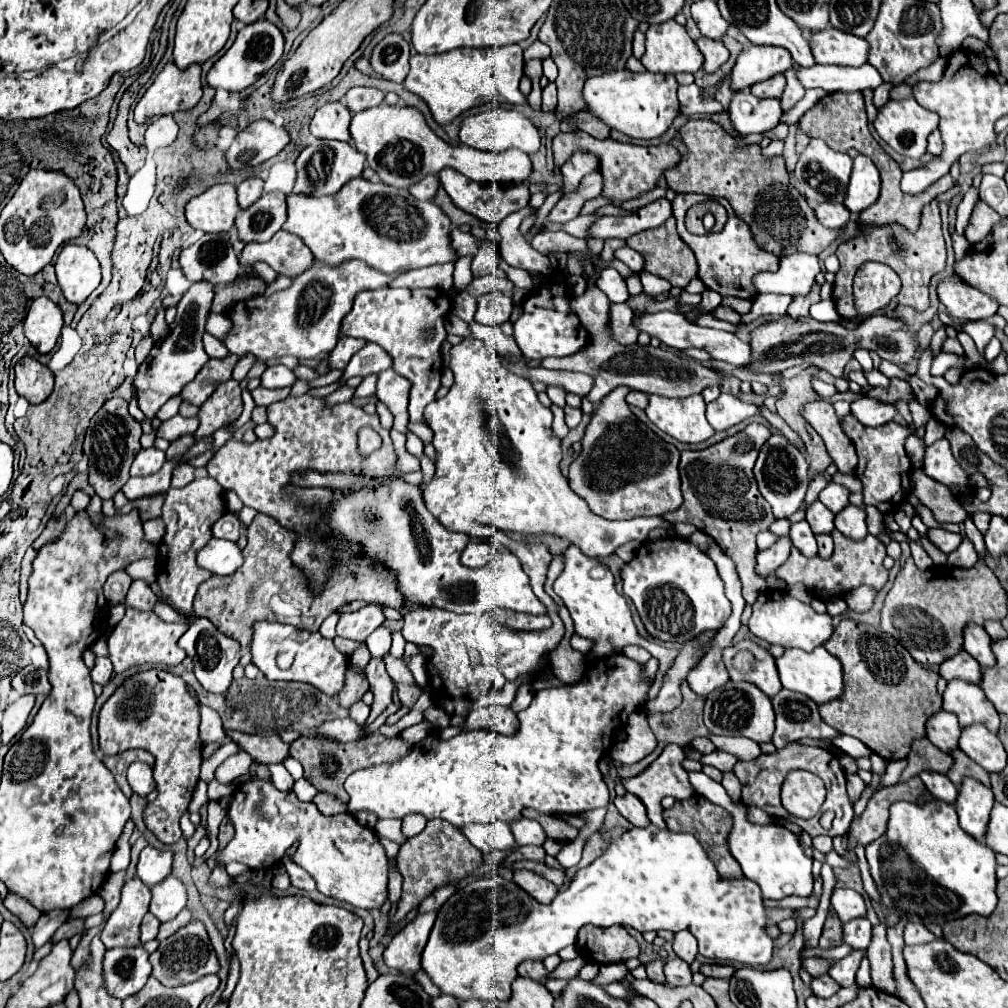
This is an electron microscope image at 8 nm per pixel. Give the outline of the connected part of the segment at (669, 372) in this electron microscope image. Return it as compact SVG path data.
M591 279L589 281L589 289L585 291L583 297L575 297L571 301L573 311L579 315L583 327L587 331L591 331L591 341L589 345L569 357L547 357L541 361L541 367L545 369L563 369L563 371L581 371L581 373L589 373L595 377L595 387L593 391L587 395L587 399L593 405L599 405L601 399L611 393L615 387L631 387L633 391L643 391L643 393L655 393L655 395L663 395L663 397L689 397L693 393L701 393L705 387L715 385L717 381L721 381L721 375L717 375L715 371L703 367L699 361L679 355L671 349L663 349L663 347L645 347L645 351L631 351L631 347L625 347L621 343L617 343L613 339L613 333L609 329L609 309L611 309L611 301L595 287L595 283Z

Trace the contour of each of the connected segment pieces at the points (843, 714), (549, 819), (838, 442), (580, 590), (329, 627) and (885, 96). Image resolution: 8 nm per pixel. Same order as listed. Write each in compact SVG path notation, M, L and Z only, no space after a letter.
M841 619L841 625L837 625L833 637L825 643L825 649L839 659L843 667L843 695L839 699L833 699L829 703L819 705L819 713L827 725L837 729L839 733L857 737L863 741L873 753L883 757L885 761L891 759L905 759L911 743L919 737L925 737L925 719L931 717L931 713L941 709L941 697L935 689L937 673L931 669L921 667L903 645L897 643L895 637L887 635L885 631L867 625L857 623L853 619Z
M523 809L523 817L539 821L545 831L561 831L561 835L569 835L569 841L573 841L577 837L577 829L573 829L563 819L557 819L553 815L543 815L543 813L535 811L535 809Z
M813 401L805 404L802 415L807 422L821 435L827 451L831 451L831 459L841 473L853 473L858 464L855 449L843 429L839 427L839 419L829 401Z
M569 547L563 557L565 557L563 571L555 579L553 589L569 609L575 621L575 633L595 641L591 653L599 657L607 657L615 649L623 649L627 645L639 645L641 641L645 641L637 635L625 597L615 591L613 573L597 559L587 559L577 547Z
M333 613L333 615L329 615L329 617L323 621L323 625L321 625L319 633L321 633L323 637L335 639L335 625L337 625L337 619L339 619L339 613Z
M883 83L881 87L875 89L873 101L875 101L875 107L877 107L877 109L883 107L883 105L889 101L889 91L891 91L891 89L893 89L893 85L889 85L889 83Z

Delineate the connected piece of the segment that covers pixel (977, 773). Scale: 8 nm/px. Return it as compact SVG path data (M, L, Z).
M955 749L949 753L953 757L953 765L951 769L947 771L947 777L955 783L955 785L961 785L961 779L963 777L973 777L973 779L979 779L983 785L991 785L989 783L989 773L983 771L983 767L979 767L973 759L969 759L967 755L963 755L963 751Z

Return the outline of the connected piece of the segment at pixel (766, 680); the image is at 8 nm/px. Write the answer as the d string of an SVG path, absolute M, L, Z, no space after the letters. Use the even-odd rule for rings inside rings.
M741 641L733 647L727 647L723 651L723 661L729 669L729 675L733 681L749 681L753 685L757 685L765 695L773 697L781 691L781 683L779 683L779 675L777 675L777 667L775 667L775 659L769 655L767 649L755 645L753 641ZM739 651L751 651L755 657L755 669L751 673L739 673L733 669L731 659L739 653Z

